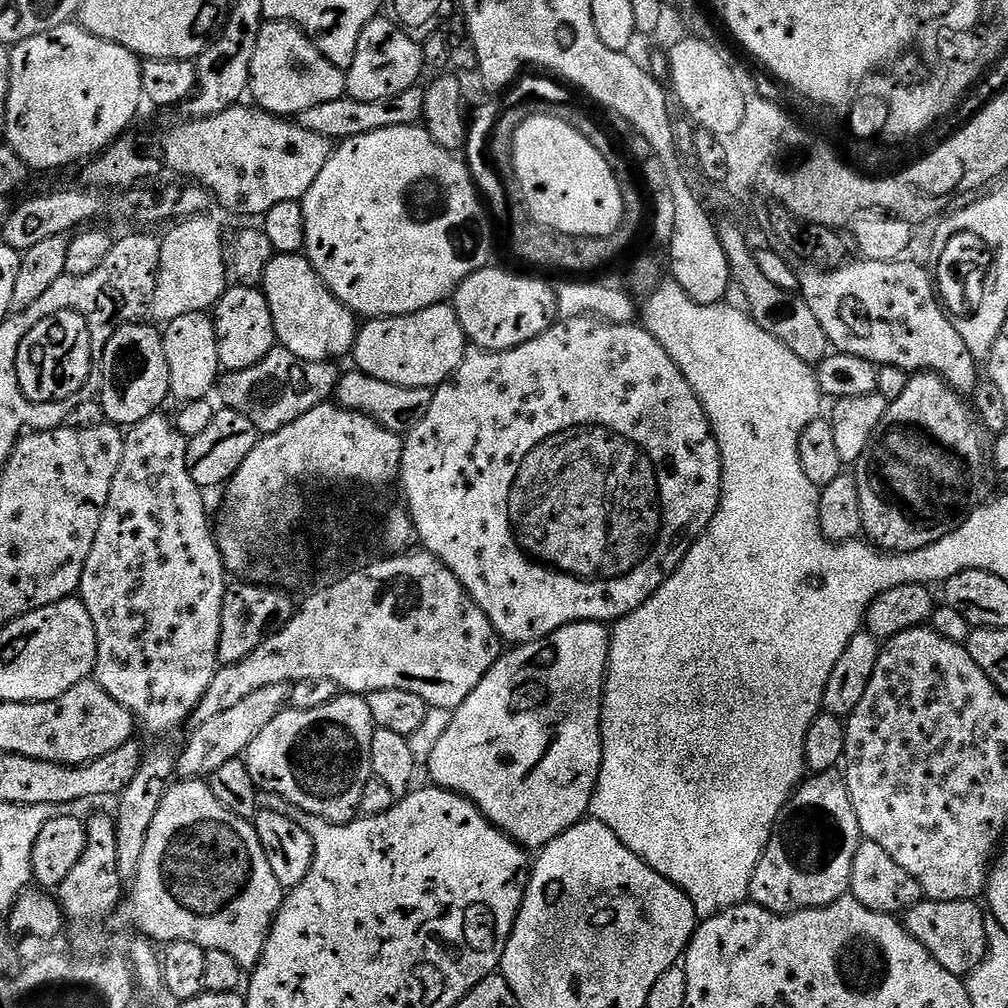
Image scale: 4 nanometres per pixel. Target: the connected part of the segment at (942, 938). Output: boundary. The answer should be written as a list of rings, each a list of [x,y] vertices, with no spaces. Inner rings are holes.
[[[920,898],[920,901],[909,910],[908,917],[903,917],[902,923],[911,936],[919,942],[942,967],[962,978],[983,942],[982,928],[984,912],[982,911],[981,905],[979,908],[976,903],[977,901],[972,898],[945,898],[943,900]]]

